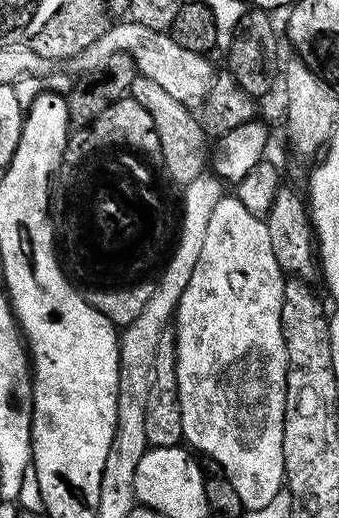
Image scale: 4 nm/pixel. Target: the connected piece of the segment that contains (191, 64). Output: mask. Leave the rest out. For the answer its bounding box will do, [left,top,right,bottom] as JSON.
[73,21,217,105]

